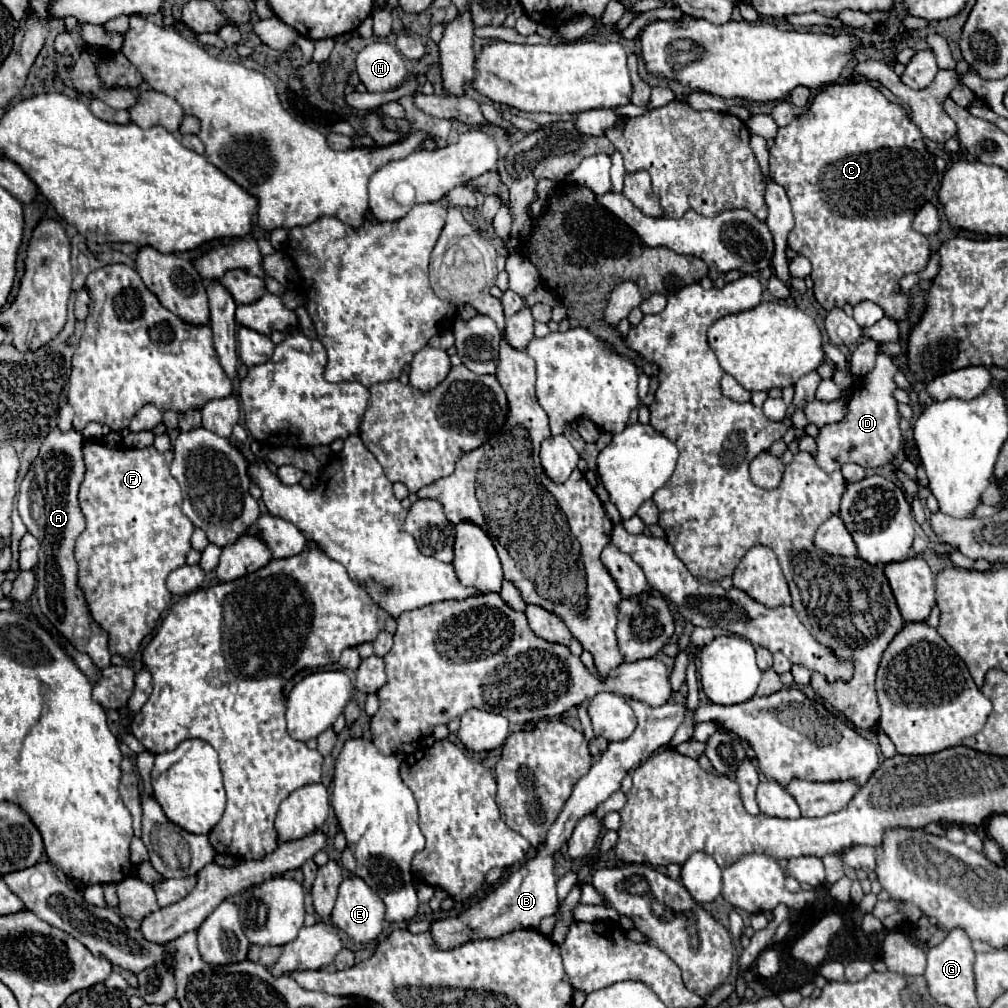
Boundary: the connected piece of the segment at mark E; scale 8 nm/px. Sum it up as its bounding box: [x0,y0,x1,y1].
[331,877,385,943]

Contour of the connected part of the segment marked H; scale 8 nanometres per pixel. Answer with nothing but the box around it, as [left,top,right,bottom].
[357,43,407,93]

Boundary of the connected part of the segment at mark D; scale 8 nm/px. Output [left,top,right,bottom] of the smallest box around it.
[815,353,903,471]

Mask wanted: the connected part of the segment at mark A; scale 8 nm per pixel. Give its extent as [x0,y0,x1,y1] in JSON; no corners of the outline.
[17,429,111,669]

